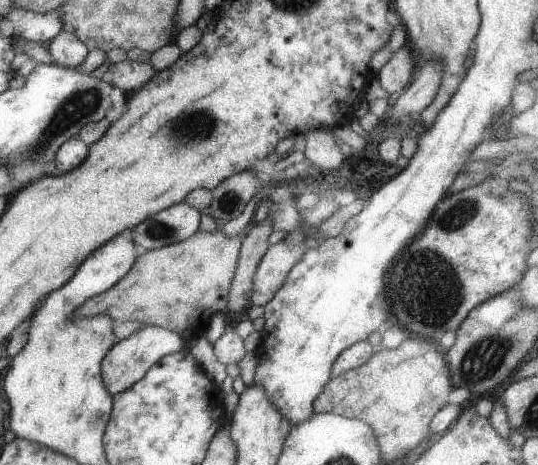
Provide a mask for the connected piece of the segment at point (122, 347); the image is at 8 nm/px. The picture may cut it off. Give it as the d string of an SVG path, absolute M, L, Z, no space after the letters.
M153 326L134 331L129 337L118 342L115 341L110 351L103 356L101 363L103 387L112 396L121 393L145 376L155 361L169 353L181 350L184 350L183 343L179 336L172 331Z

